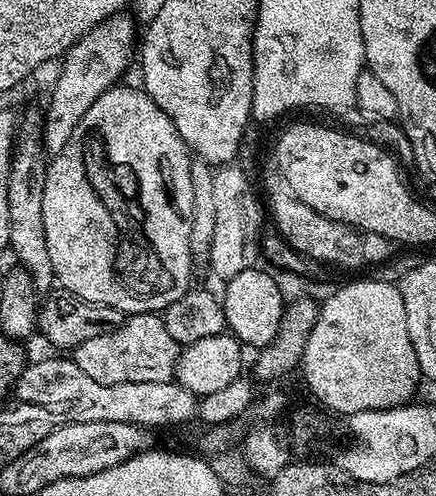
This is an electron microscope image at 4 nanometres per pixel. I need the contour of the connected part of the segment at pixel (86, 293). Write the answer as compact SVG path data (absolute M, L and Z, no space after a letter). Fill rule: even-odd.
M118 83L108 89L91 107L87 107L87 115L79 119L79 123L71 131L71 139L67 139L67 147L59 151L57 157L49 161L49 170L45 176L43 187L43 231L47 235L47 252L51 254L51 267L56 284L79 295L79 299L87 299L91 303L103 303L107 307L115 307L123 315L135 313L157 313L164 311L191 288L189 276L193 273L195 262L191 251L191 171L189 163L191 150L185 140L175 131L175 123L161 108L153 102L144 88L132 89L126 83Z

